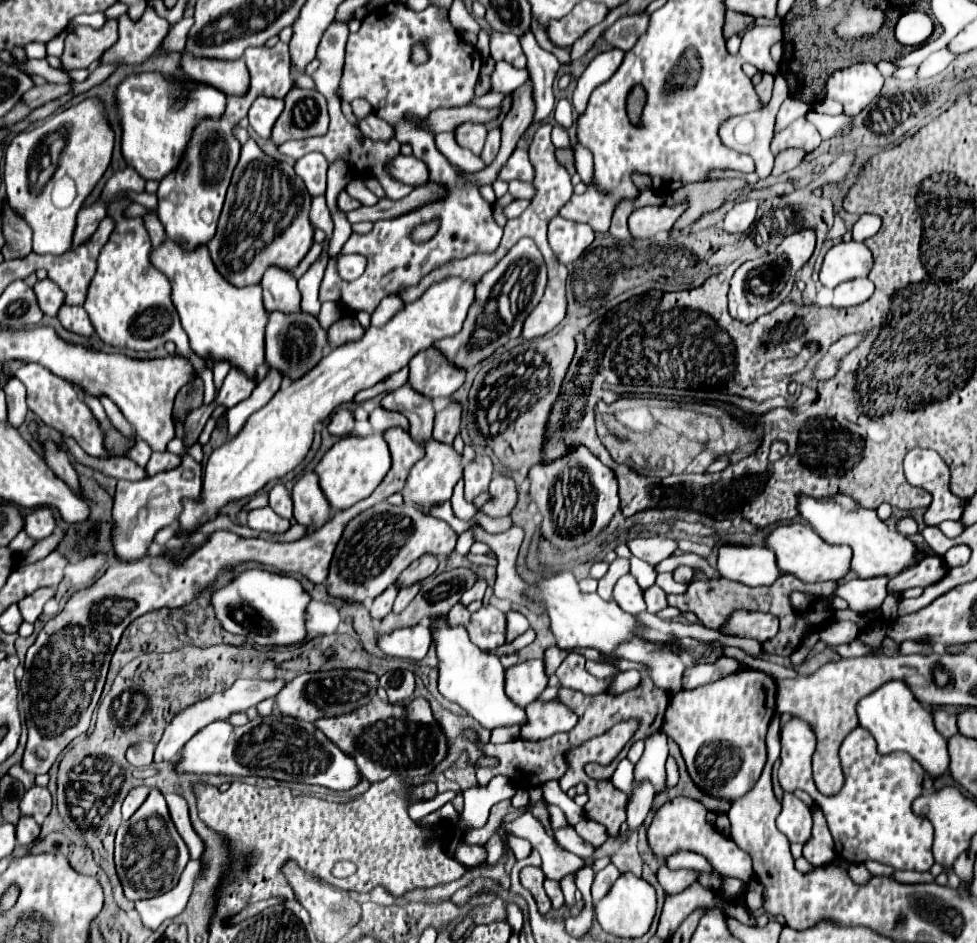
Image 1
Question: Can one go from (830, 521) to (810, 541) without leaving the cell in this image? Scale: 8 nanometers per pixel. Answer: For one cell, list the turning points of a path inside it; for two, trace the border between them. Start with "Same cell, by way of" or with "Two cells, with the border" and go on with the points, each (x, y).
Two cells, with the border (807, 524), (824, 541), (829, 541), (832, 545), (846, 544), (852, 548), (851, 570)

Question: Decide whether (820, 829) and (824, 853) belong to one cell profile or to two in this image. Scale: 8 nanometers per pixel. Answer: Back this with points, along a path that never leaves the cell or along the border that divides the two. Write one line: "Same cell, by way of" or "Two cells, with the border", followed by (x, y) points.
Same cell, by way of (818, 841)

